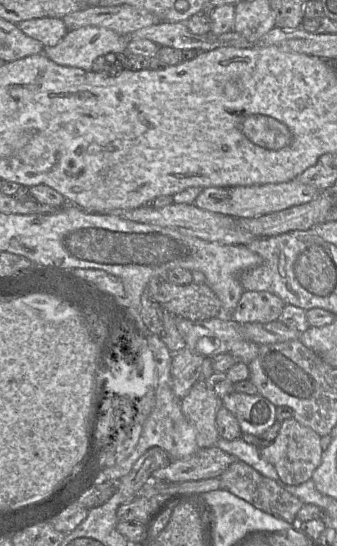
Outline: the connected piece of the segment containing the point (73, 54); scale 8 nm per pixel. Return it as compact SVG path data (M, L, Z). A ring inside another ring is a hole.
M95 26L68 31L53 47L45 47L43 54L61 66L91 70L94 61L110 52L126 53L128 37Z

